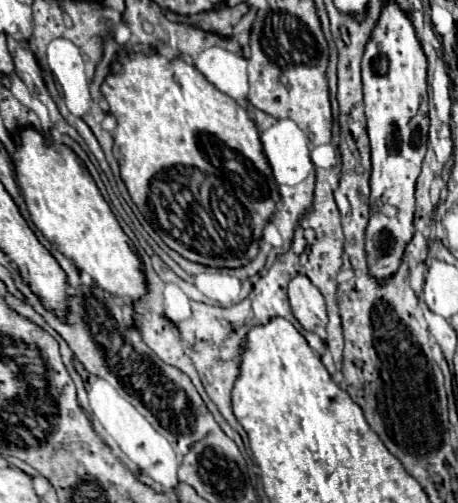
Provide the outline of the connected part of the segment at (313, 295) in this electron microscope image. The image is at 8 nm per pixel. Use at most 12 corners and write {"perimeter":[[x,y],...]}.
{"perimeter":[[307,276],[289,282],[289,302],[309,332],[327,328],[321,292]]}

